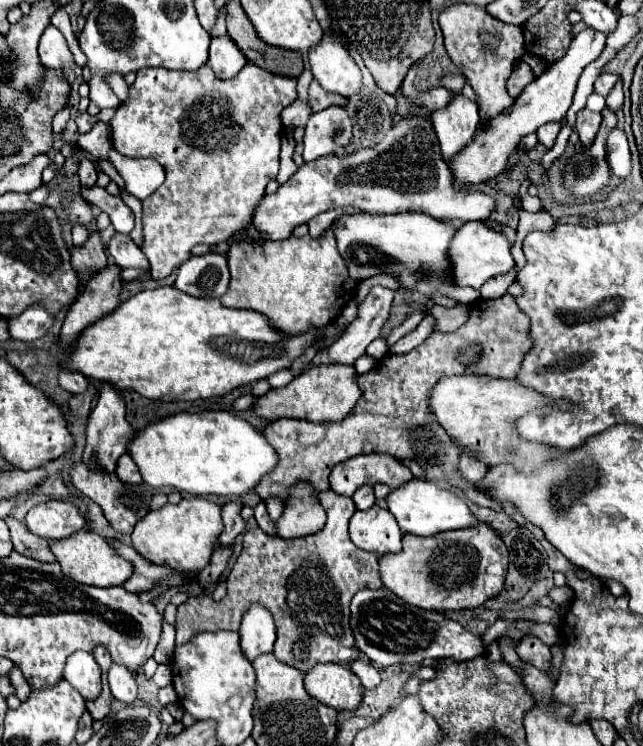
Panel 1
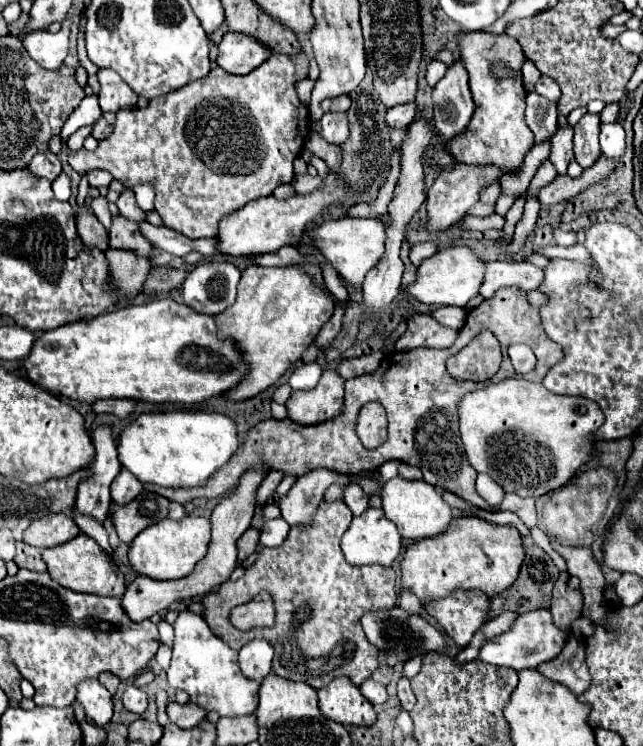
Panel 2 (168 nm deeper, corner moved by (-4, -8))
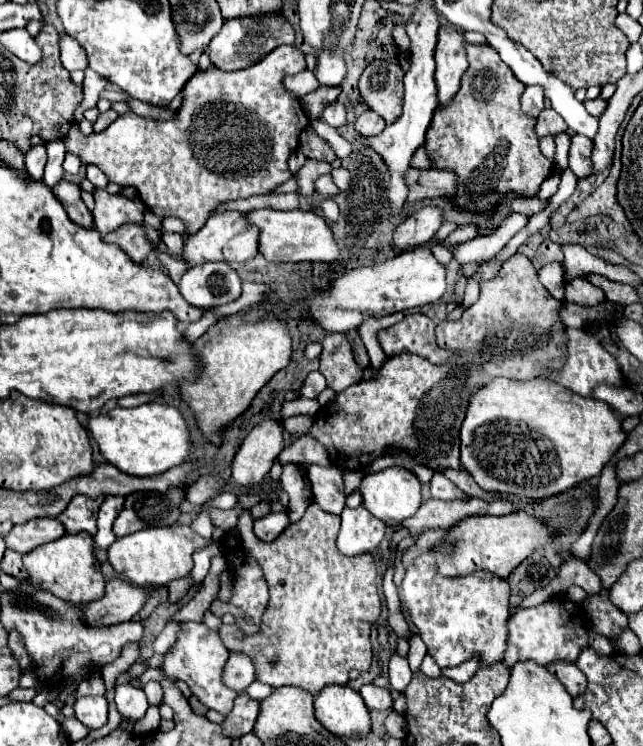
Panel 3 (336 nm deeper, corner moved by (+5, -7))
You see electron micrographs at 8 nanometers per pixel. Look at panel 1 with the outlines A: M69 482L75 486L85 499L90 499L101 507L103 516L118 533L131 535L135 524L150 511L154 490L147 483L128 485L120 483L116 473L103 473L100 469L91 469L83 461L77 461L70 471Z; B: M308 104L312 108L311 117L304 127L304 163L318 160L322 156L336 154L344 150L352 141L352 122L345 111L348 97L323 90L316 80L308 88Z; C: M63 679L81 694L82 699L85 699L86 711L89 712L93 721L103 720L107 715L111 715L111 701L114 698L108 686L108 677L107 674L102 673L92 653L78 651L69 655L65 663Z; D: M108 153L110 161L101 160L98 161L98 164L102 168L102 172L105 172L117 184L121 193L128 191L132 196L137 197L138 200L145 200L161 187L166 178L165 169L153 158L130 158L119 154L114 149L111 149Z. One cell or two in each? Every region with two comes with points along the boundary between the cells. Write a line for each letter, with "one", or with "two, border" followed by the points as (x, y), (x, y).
A: one
B: two, border (344, 107), (329, 105), (312, 113)
C: two, border (103, 674), (101, 676), (100, 693), (94, 699), (86, 701)
D: two, border (110, 161), (109, 163), (124, 182), (126, 190)

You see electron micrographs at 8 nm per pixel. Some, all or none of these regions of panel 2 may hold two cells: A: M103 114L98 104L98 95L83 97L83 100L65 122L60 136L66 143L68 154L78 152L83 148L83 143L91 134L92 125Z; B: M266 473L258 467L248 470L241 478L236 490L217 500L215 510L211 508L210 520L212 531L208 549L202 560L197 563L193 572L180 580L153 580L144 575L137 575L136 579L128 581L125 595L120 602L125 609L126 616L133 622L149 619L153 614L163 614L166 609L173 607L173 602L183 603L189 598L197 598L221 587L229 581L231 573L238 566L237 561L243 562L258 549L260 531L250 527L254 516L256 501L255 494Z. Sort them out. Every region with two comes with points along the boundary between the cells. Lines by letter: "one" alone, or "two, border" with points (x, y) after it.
A: two, border (92, 124), (79, 127), (65, 141)
B: two, border (249, 526), (235, 542), (238, 560)

